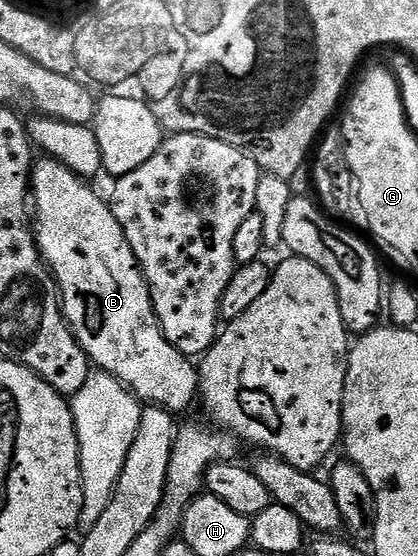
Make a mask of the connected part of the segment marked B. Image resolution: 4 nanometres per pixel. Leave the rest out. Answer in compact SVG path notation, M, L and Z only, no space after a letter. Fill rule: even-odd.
M43 159L43 162L36 164L31 170L30 192L33 194L33 232L35 234L35 244L39 247L39 254L43 256L43 264L47 266L52 278L54 288L57 290L57 296L63 311L63 317L67 321L67 325L73 331L73 335L77 339L77 343L85 351L88 361L96 370L113 375L117 380L131 390L140 402L147 405L157 405L161 409L167 410L172 415L180 415L191 404L196 404L198 374L194 364L183 354L178 353L174 347L165 339L165 335L159 329L159 324L155 318L155 312L151 306L151 296L147 290L147 280L144 279L142 271L139 269L138 263L135 261L133 251L129 247L129 243L125 239L125 235L121 231L121 227L117 223L117 219L111 213L110 204L106 200L103 201L90 189L88 182L82 177L76 177L75 174L68 171L60 161Z

